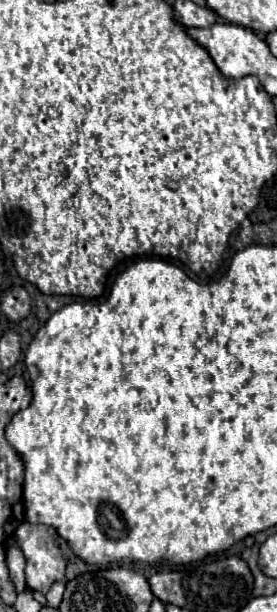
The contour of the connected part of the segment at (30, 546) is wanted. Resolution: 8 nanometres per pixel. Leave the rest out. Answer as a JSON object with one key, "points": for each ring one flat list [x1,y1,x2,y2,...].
{"points":[[22,522,16,528,16,544,26,558,26,584,46,594,50,586,64,578,66,560,56,546,56,530,44,524]]}

